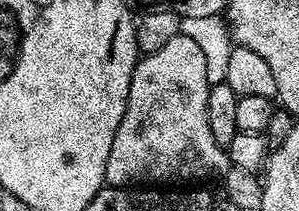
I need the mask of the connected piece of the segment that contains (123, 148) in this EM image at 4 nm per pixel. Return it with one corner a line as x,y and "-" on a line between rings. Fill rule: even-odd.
178,33
174,40
158,48
158,52
143,55
130,80
130,96
122,124
118,124
118,132
114,132
110,160
106,160
105,183
125,188
133,184
200,184
203,178
219,179
224,175
230,163
227,149
216,143
206,120
208,87
206,60
190,36

